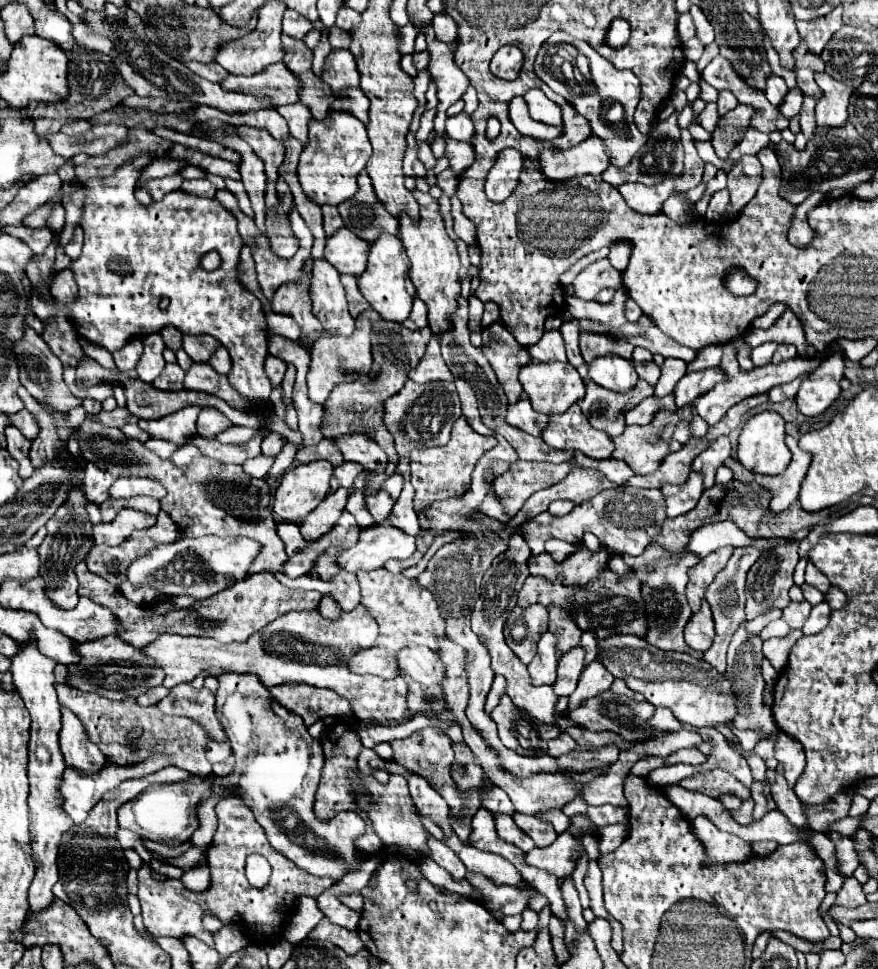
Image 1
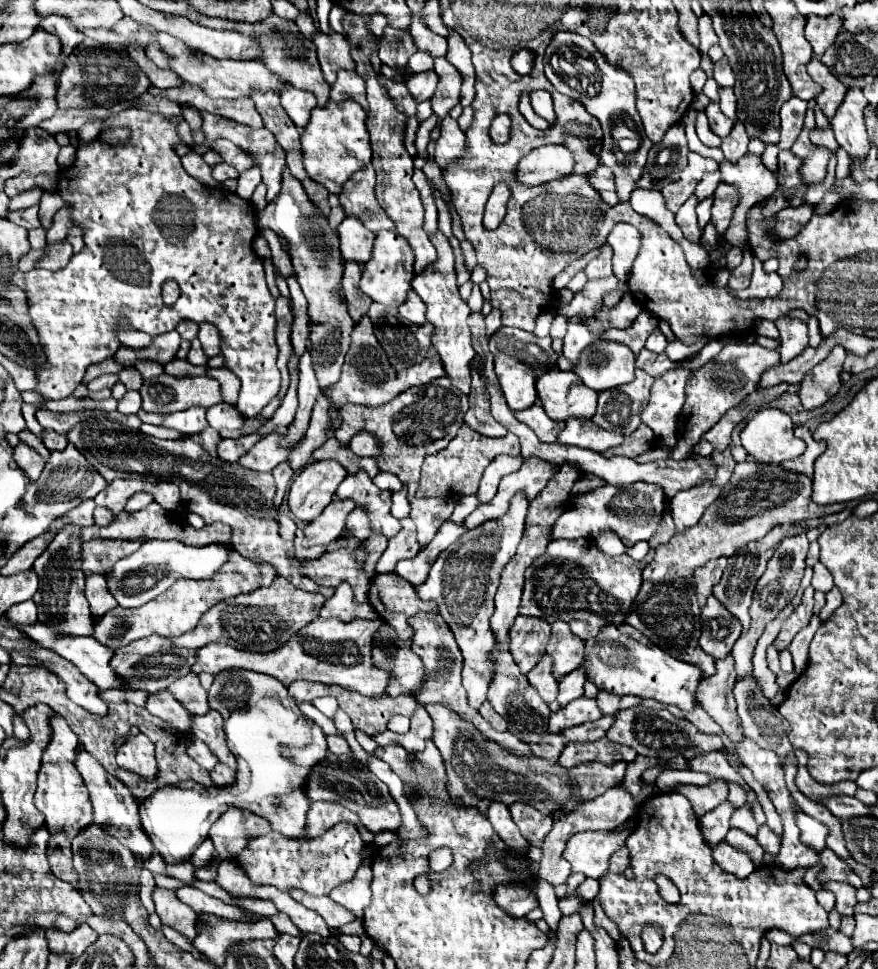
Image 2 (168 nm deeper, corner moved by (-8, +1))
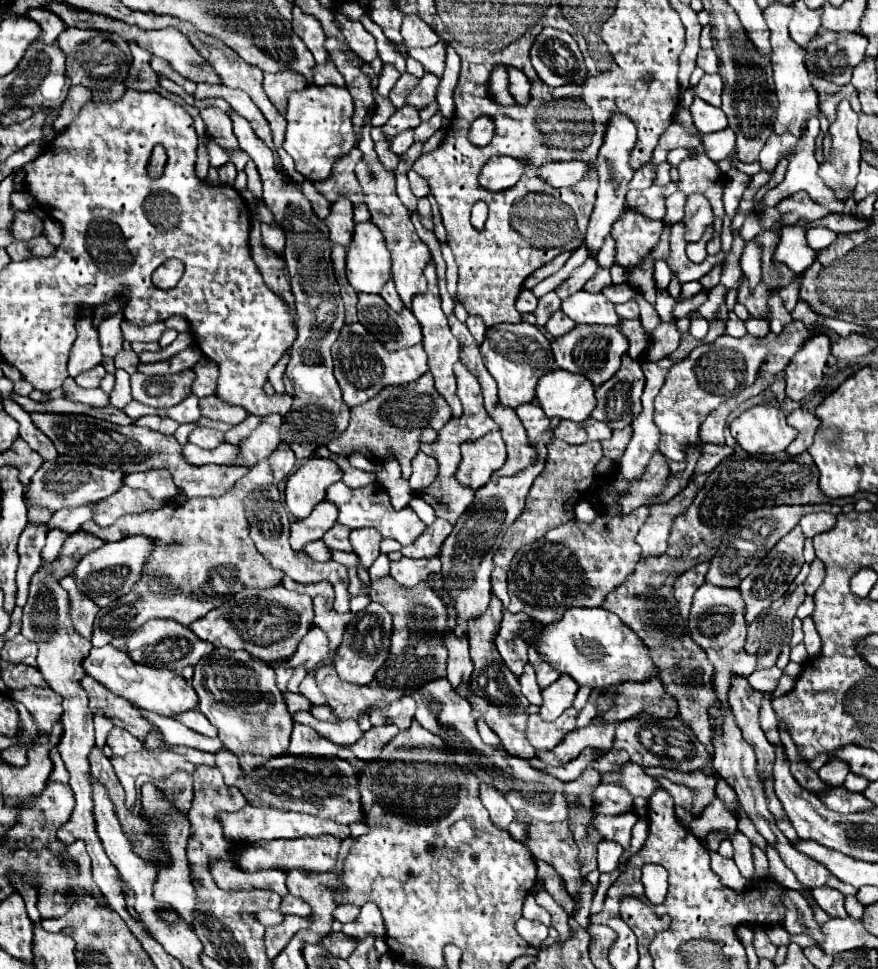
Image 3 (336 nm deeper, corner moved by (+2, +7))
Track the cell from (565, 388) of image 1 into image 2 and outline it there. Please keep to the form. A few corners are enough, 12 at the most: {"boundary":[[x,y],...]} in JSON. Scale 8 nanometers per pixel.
{"boundary":[[572,371],[536,381],[544,411],[556,421],[592,419],[598,393]]}

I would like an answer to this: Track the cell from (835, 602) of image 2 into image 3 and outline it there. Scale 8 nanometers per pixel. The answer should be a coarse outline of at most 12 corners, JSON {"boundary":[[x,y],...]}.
{"boundary":[[806,617],[804,645],[810,657],[820,655],[820,637],[814,619]]}

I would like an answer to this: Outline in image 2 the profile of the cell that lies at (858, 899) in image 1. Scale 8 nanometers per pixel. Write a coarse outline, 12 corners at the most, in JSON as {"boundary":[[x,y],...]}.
{"boundary":[[824,883],[836,895],[836,911],[854,915],[856,889],[844,883]]}

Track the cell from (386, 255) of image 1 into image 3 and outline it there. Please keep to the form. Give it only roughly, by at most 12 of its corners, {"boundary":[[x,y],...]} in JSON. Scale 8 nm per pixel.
{"boundary":[[358,223],[346,255],[348,283],[380,293],[390,281],[382,231]]}

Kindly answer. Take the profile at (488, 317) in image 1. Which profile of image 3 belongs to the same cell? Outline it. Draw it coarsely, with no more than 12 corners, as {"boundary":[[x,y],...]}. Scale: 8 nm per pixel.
{"boundary":[[468,315],[466,327],[482,343],[486,325],[482,317]]}

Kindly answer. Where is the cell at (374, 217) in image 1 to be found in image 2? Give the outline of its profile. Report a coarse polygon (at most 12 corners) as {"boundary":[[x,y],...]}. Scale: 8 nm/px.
{"boundary":[[372,165],[346,183],[340,205],[378,233],[394,229],[374,197]]}

